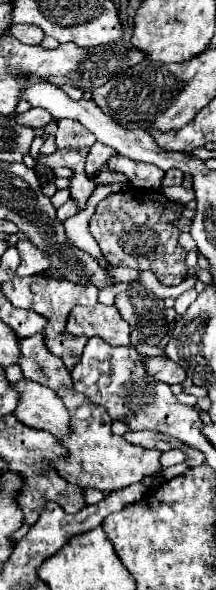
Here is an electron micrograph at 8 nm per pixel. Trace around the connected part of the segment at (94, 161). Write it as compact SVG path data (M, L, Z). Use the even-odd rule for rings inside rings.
M96 142L96 144L90 148L88 160L86 160L88 178L94 178L94 174L96 174L98 170L102 170L112 156L116 156L116 150L114 150L114 148L108 148L108 146L104 146L102 142Z

